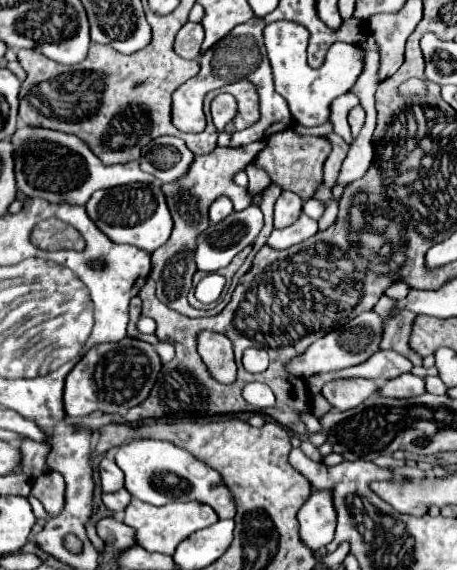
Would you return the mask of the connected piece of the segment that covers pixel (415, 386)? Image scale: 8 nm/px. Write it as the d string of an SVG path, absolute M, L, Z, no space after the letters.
M402 374L394 380L388 380L380 388L380 392L382 396L390 396L390 398L412 398L412 396L420 396L426 392L426 382L420 376Z

